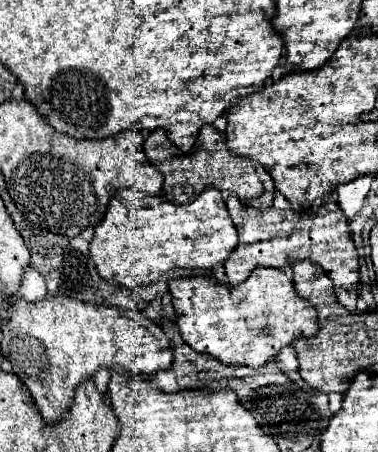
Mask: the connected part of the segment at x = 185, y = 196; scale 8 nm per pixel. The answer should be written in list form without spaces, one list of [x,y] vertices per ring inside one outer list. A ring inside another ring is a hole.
[[[204,126],[194,142],[194,146],[190,148],[190,152],[180,152],[178,148],[176,150],[176,169],[170,167],[170,162],[160,169],[160,172],[174,173],[176,174],[188,174],[187,181],[184,181],[185,184],[182,186],[178,183],[175,187],[168,186],[167,183],[164,183],[164,188],[162,190],[162,196],[174,204],[174,206],[184,206],[184,204],[190,204],[198,198],[198,194],[202,194],[204,188],[218,188],[220,192],[232,192],[236,194],[242,204],[246,206],[254,206],[258,210],[266,210],[272,206],[272,198],[274,198],[274,182],[270,178],[270,174],[254,160],[250,162],[248,158],[240,158],[240,156],[234,156],[228,152],[226,148],[226,138],[214,128],[214,126]],[[188,166],[188,170],[184,172],[182,168]]]

